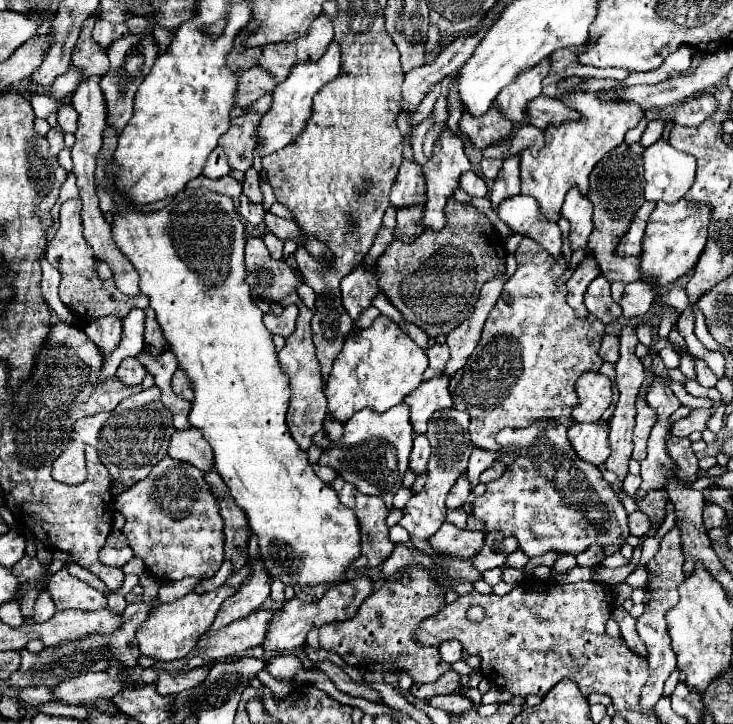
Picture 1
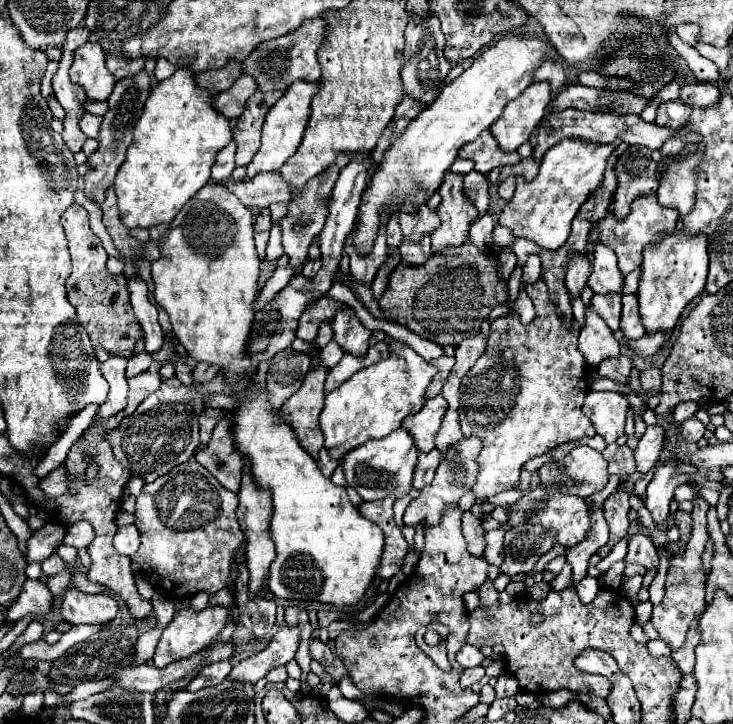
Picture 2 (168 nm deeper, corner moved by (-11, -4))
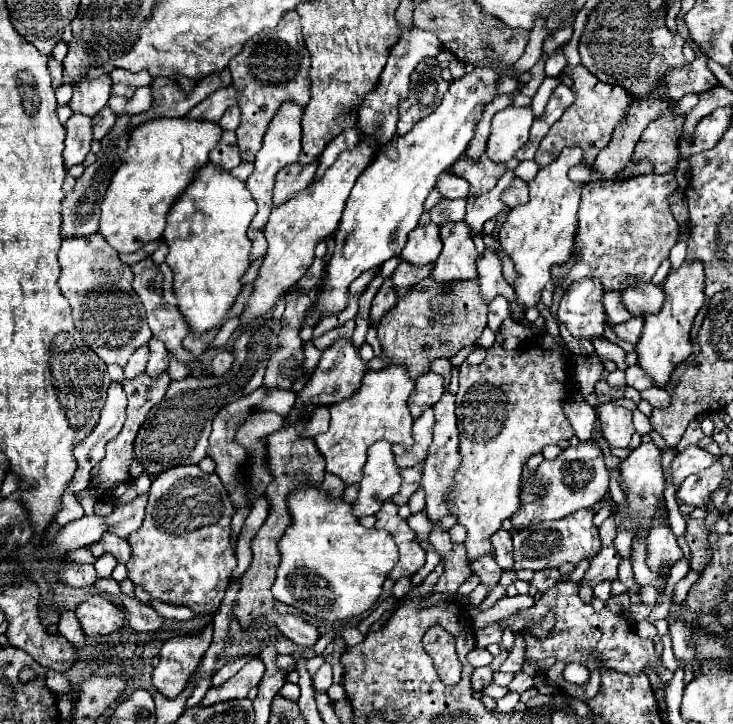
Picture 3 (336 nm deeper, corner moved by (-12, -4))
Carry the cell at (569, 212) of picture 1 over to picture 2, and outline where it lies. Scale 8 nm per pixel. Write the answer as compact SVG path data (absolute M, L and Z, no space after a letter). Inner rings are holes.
M595 246L593 274L589 278L589 288L595 294L621 294L623 274L617 268L617 256L607 246Z

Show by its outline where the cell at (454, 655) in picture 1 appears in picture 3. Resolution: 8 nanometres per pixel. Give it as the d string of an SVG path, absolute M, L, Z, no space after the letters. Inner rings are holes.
M474 648L472 652L468 652L468 662L478 668L478 666L488 666L492 662L492 654L488 650L480 650L480 648Z

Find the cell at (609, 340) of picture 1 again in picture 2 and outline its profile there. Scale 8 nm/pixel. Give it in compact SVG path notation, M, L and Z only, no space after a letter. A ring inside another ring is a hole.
M621 354L621 356L601 362L597 367L597 372L602 377L610 378L611 380L615 380L615 382L621 382L621 384L627 384L631 368L633 368L631 358L625 356L625 354Z

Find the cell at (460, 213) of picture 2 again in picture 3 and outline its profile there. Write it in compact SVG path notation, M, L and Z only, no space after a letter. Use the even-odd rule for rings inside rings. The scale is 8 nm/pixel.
M444 222L440 226L440 238L442 238L442 252L436 260L436 266L432 270L432 280L436 282L456 282L456 280L470 280L470 278L476 278L476 258L480 256L474 242L472 242L472 236L468 232L468 224L462 222Z

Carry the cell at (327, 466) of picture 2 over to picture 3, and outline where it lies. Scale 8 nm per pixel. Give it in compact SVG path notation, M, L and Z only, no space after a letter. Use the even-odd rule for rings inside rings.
M325 473L324 480L320 486L328 496L332 496L332 498L338 498L338 496L342 496L345 490L345 485L342 480L332 474Z

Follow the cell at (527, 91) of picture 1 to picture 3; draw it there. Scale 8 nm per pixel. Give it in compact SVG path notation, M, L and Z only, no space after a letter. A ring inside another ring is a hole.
M508 106L492 118L492 134L488 138L488 158L494 162L508 162L516 150L528 142L534 112L530 106Z

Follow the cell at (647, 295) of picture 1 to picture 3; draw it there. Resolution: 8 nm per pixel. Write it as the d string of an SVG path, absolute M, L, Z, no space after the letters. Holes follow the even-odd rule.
M632 316L628 322L618 324L614 328L614 332L616 332L618 338L636 346L636 342L640 340L640 334L642 334L642 326L644 326L644 318L642 316Z

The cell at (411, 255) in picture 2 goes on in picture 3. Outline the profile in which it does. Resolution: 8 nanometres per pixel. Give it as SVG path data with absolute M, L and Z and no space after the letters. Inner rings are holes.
M400 262L392 276L392 284L398 290L398 294L402 296L406 290L410 290L420 280L424 280L432 272L432 266L434 266L434 262L430 262L428 266L412 266L410 262Z

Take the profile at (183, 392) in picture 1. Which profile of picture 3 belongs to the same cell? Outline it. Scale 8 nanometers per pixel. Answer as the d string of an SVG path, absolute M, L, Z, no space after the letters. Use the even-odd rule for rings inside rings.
M222 350L222 352L218 352L214 356L214 360L210 364L210 372L216 374L216 376L218 374L226 374L230 370L230 366L232 366L232 354L228 350Z

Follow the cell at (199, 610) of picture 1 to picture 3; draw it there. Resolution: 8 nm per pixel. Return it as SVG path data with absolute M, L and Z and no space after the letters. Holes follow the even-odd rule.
M212 624L204 626L198 634L172 636L160 648L160 664L152 672L152 684L168 698L178 696L190 676L196 672L198 662L212 642Z

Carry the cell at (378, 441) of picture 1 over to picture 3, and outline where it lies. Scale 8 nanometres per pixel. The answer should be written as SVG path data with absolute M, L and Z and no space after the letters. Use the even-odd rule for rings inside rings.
M376 442L368 448L368 460L362 470L358 500L354 502L354 514L358 518L376 514L382 504L400 492L400 466L396 466L396 454L390 442Z

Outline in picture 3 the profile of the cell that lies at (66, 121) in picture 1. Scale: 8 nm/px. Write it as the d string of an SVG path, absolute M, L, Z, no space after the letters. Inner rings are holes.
M110 108L100 110L100 114L96 114L96 118L92 118L92 130L94 130L94 140L102 140L108 130L114 126L116 114Z

